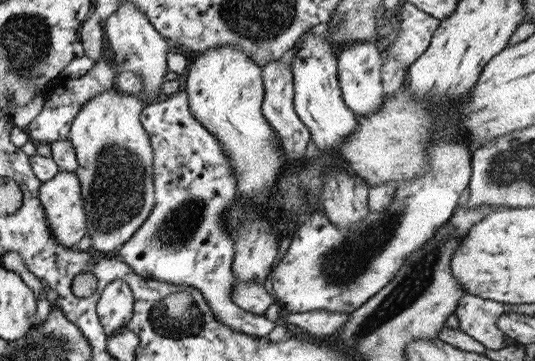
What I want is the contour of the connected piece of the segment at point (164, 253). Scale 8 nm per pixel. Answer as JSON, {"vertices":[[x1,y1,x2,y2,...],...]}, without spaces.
{"vertices":[[176,92,159,102,146,105,141,111,144,129,152,144,153,180,156,205,151,215,134,235,119,249,118,260,127,263,138,275,146,279,160,280,176,285,196,287,204,294,204,299,213,309,213,314,225,326,244,332,246,335,265,337,276,324,266,318,240,309,231,300,234,275,232,262,235,256,235,243,227,225,228,207,237,197,237,179,225,149,219,139,197,120,189,108,188,92]]}

